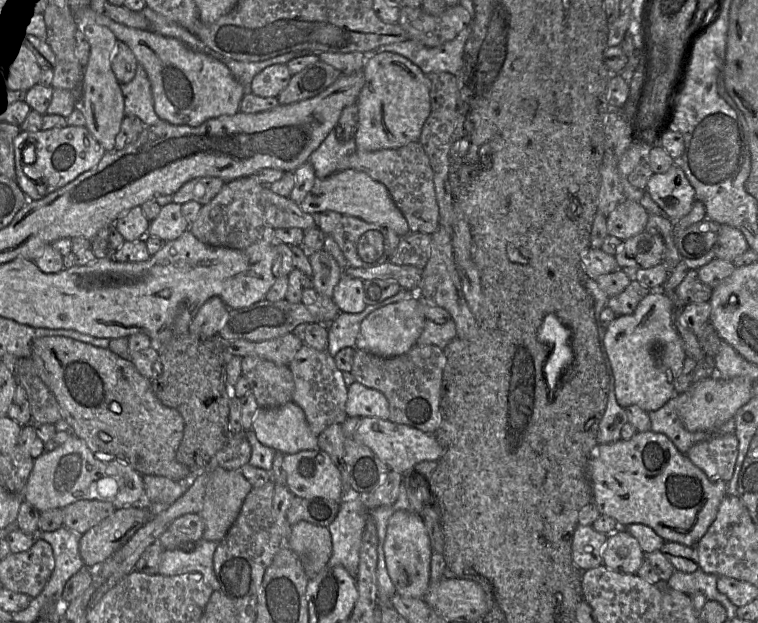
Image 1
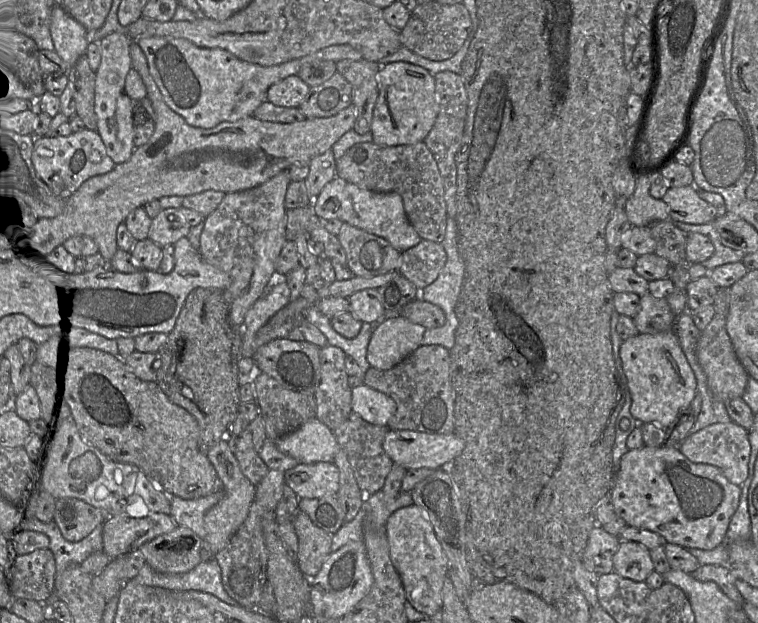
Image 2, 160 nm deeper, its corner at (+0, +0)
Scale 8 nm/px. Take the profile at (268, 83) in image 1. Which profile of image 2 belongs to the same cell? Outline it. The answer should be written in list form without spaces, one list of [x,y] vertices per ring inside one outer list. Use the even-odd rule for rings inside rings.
[[[291,75],[269,87],[266,100],[275,106],[299,108],[310,87],[296,75]]]

